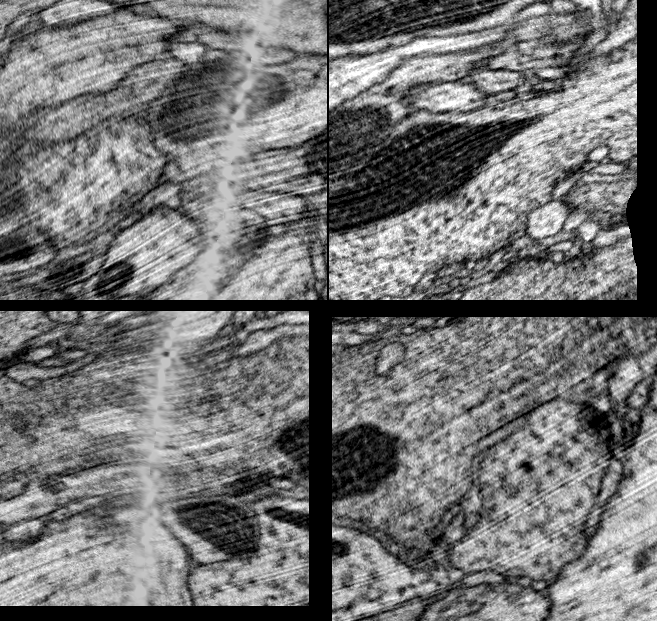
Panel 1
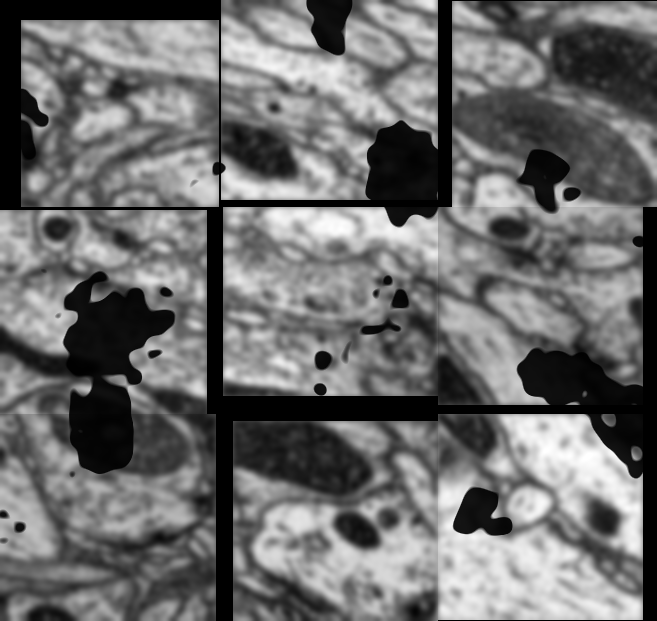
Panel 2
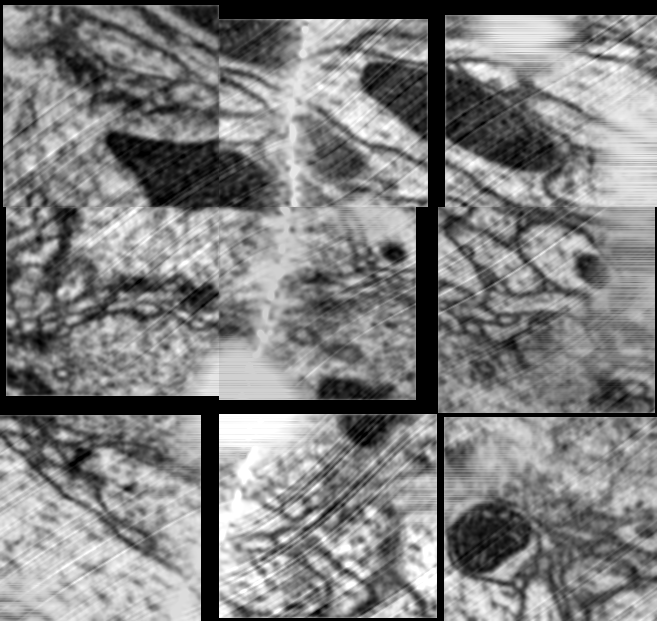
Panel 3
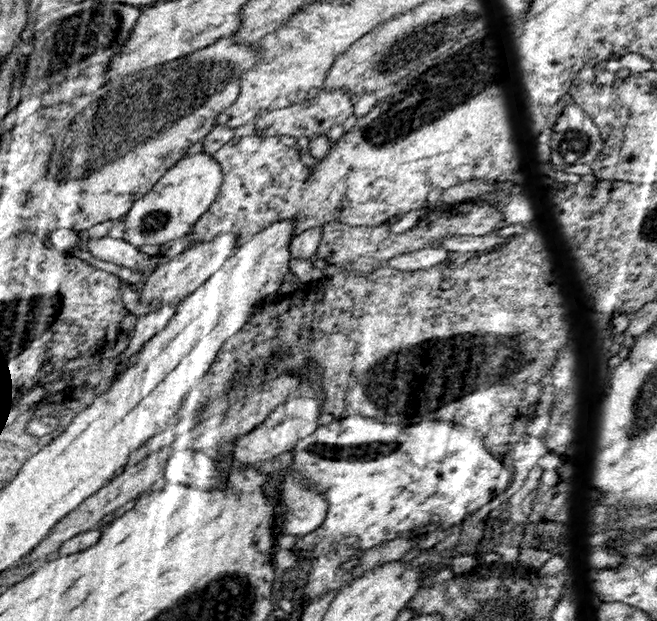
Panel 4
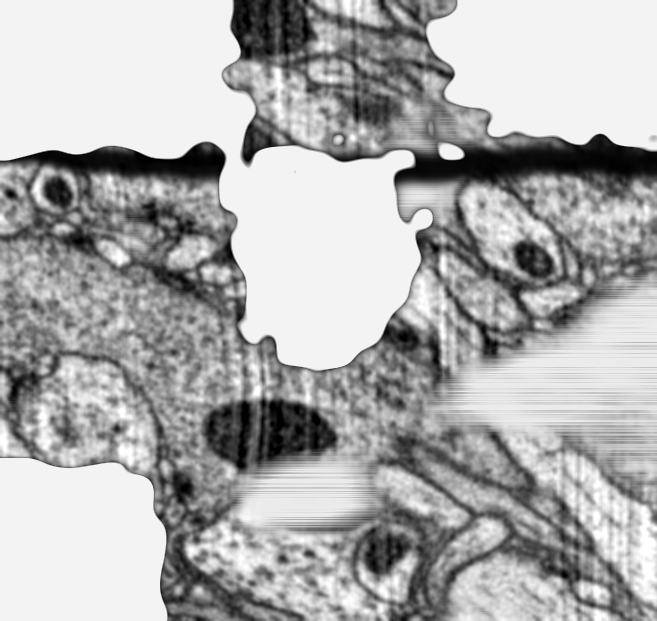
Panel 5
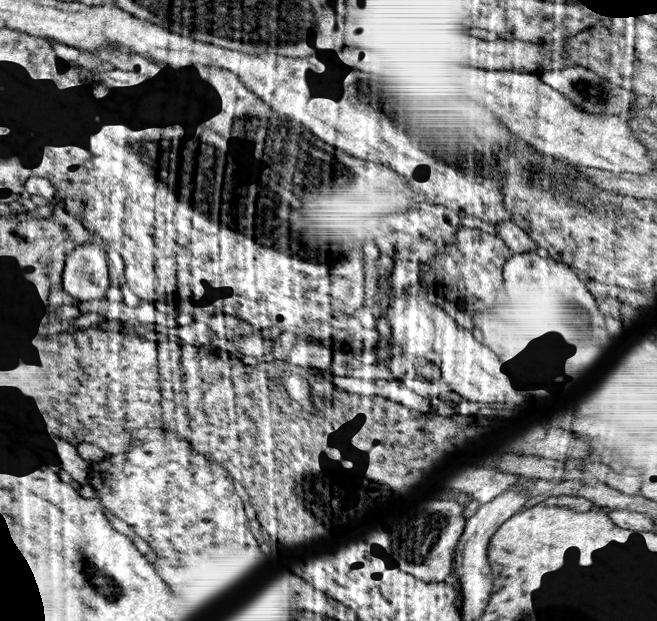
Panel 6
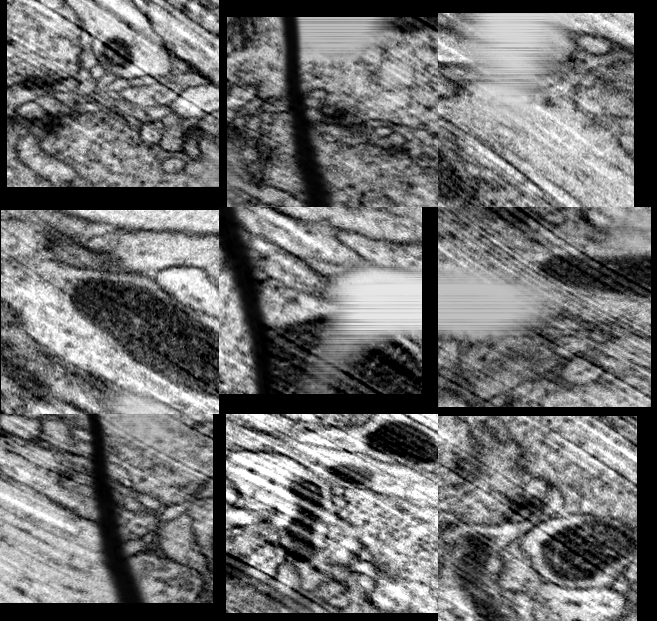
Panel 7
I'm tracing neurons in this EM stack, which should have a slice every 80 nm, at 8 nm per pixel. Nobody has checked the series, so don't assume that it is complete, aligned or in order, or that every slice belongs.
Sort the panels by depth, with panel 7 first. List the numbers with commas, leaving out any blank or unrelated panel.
7, 3, 1, 6, 5, 4, 2

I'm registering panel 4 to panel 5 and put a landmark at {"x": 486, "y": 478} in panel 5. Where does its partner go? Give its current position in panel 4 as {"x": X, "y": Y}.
{"x": 195, "y": 424}

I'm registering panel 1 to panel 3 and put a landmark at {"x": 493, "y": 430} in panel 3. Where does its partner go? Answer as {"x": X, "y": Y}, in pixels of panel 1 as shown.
{"x": 205, "y": 449}

